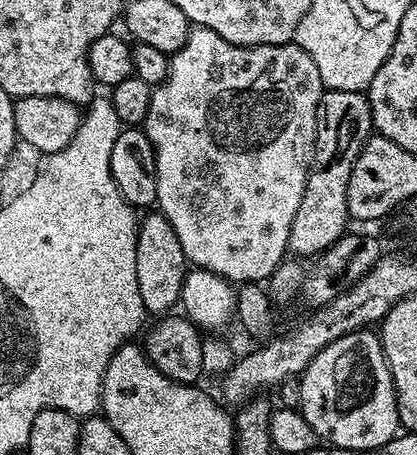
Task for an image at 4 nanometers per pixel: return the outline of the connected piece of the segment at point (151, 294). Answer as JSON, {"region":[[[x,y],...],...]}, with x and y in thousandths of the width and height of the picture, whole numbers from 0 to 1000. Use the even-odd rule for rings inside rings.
{"region":[[[384,464],[350,468],[331,490],[326,532],[326,609],[350,688],[386,695],[408,688],[432,666],[451,589],[453,578],[420,516],[417,499]]]}

